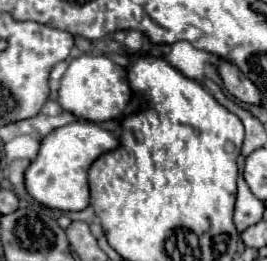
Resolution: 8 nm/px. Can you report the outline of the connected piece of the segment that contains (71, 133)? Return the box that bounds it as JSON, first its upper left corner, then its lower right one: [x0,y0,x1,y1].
[25,122,117,212]

